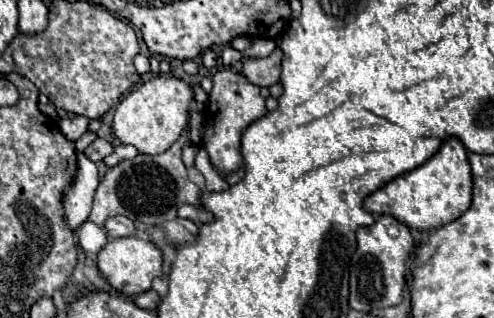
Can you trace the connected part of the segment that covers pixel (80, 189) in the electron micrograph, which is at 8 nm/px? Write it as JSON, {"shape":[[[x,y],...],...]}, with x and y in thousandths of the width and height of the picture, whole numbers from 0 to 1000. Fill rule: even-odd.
{"shape":[[[158,484],[158,547],[130,616],[134,692],[146,717],[158,717],[170,692],[178,692],[186,623],[198,591],[198,528],[170,484]]]}

